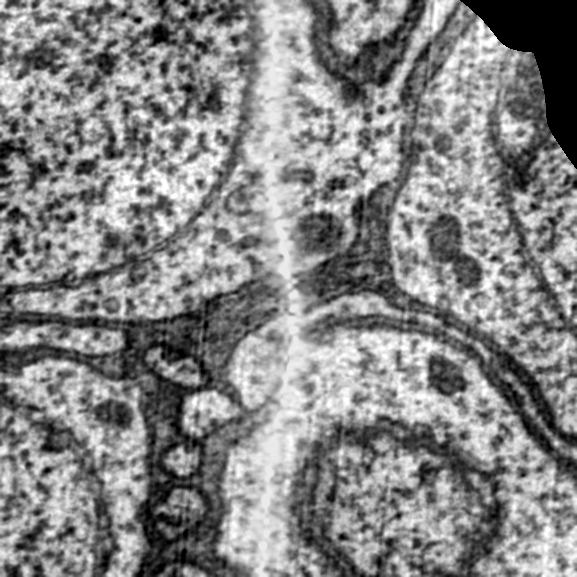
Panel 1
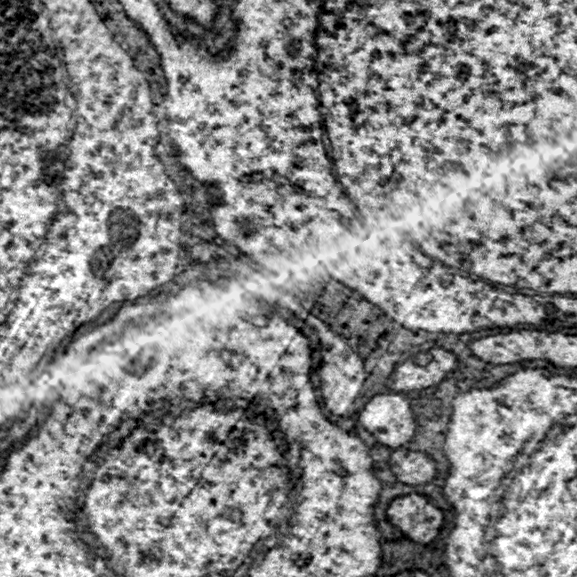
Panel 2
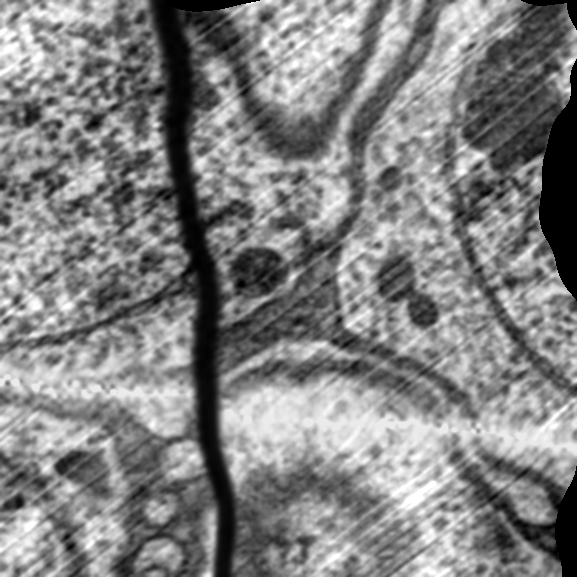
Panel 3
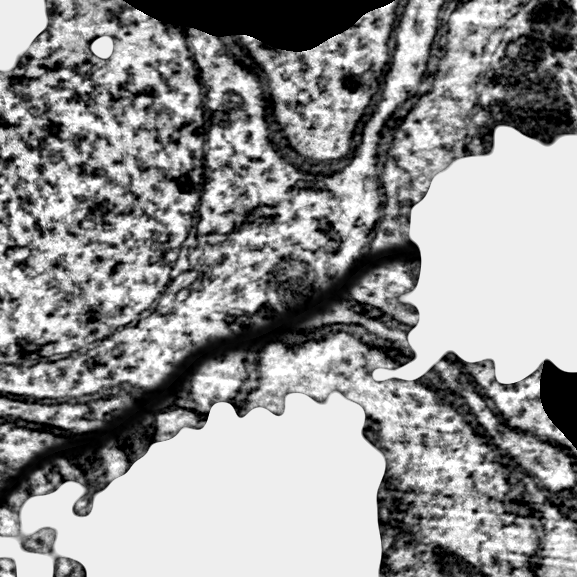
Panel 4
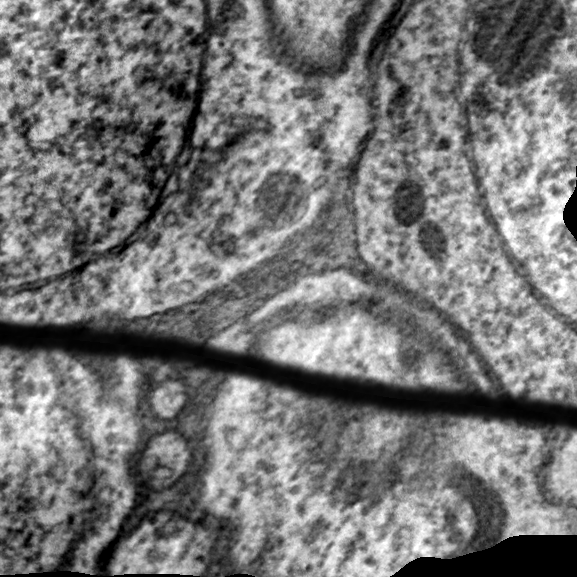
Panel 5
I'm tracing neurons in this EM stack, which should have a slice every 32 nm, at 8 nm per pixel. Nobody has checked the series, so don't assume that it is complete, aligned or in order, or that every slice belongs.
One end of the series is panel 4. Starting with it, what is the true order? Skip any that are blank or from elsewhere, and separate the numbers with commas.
4, 5, 3, 1, 2

